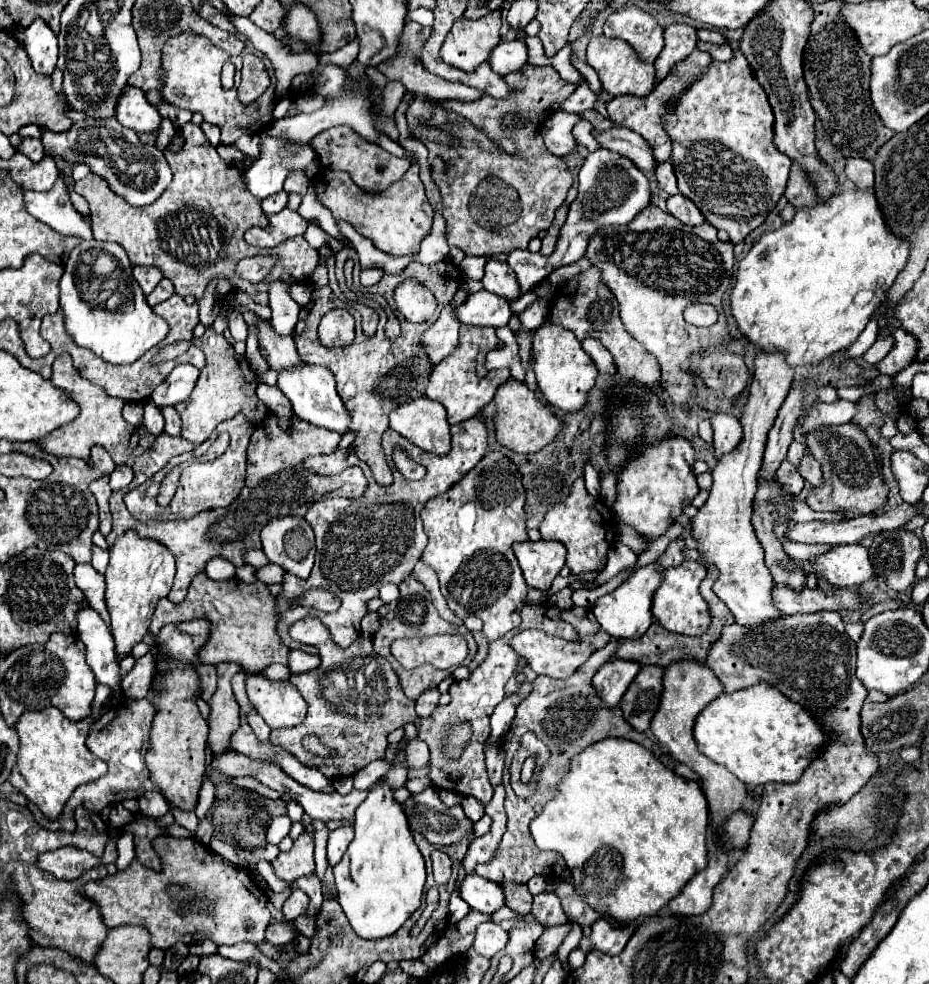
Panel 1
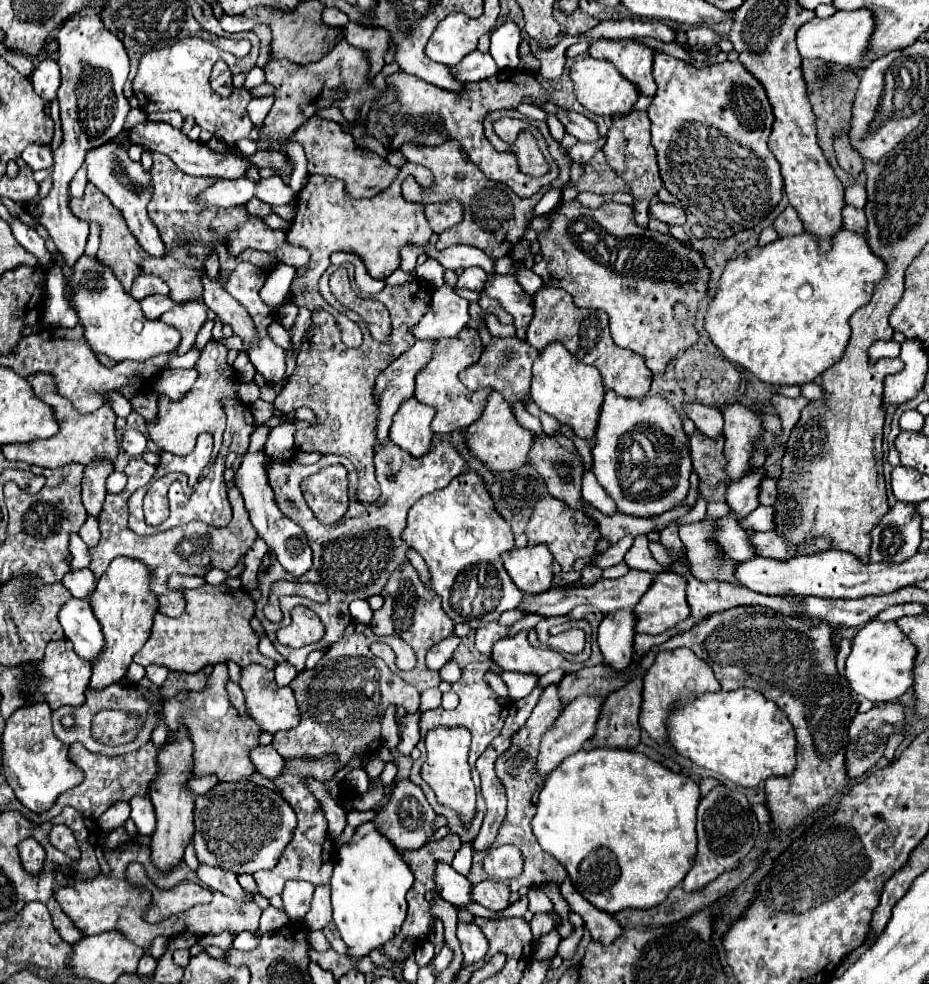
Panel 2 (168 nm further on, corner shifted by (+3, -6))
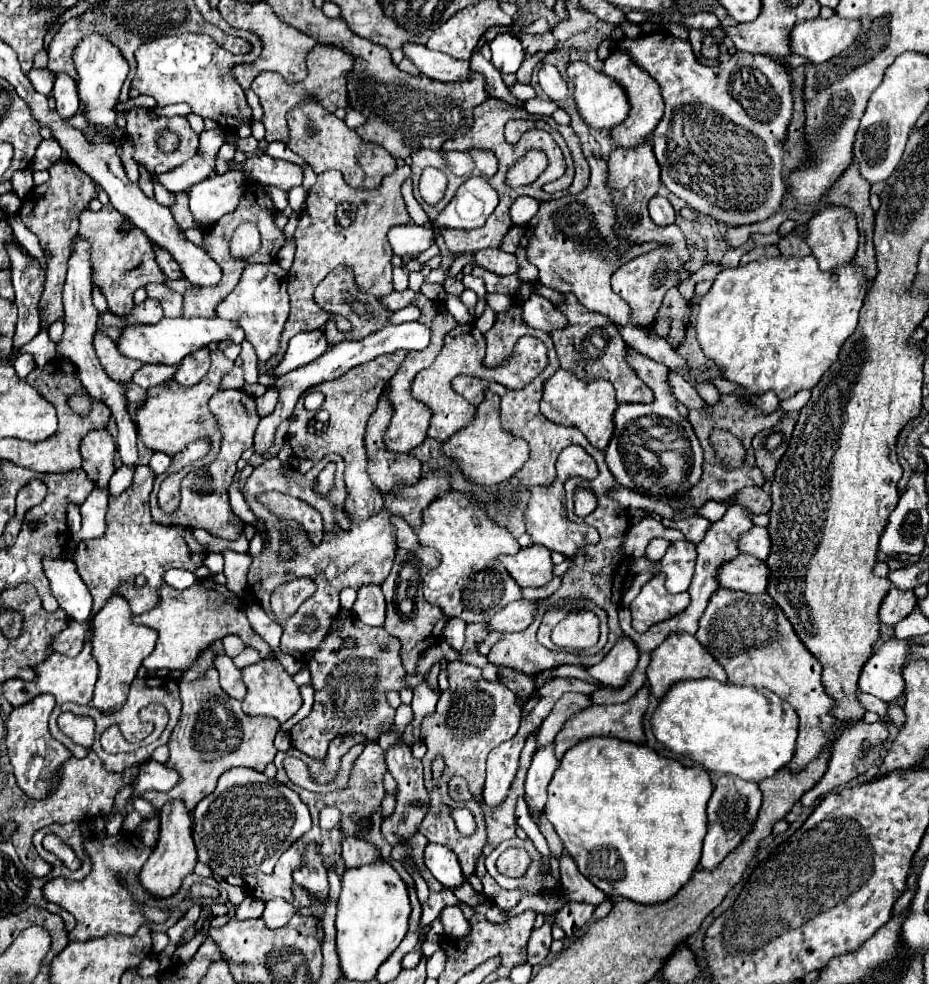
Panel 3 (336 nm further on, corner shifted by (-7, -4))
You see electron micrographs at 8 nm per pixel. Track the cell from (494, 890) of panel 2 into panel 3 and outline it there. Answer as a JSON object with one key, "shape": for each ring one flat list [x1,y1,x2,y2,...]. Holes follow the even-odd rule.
{"shape":[[462,883,462,885,458,885,458,889,450,889,460,901,464,901,464,903,468,903,470,907,476,907,476,905,480,905,482,901,478,899,478,895,474,893,474,889,472,889,472,885,470,883]]}

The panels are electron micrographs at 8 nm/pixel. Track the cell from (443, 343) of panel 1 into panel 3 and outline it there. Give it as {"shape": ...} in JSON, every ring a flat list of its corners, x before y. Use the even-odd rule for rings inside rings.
{"shape":[[382,395,380,401,378,401,378,409,374,411,374,415,368,419,368,425,366,425,366,437,364,437,364,445,366,445,366,453,368,453,368,475,374,483,376,489,380,489,380,493,386,497,390,495,394,489,398,489,400,485,416,485,416,481,422,477,422,465,416,457,412,457,410,453,392,453,392,451,386,451,384,447,384,433,386,433,386,427,390,423,390,415,392,415,392,409,390,409,390,403,386,401,386,397]]}

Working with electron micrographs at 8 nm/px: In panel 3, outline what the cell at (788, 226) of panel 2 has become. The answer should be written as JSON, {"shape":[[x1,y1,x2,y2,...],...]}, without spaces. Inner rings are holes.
{"shape":[[788,233,786,237,782,237,778,243,778,249,784,257,806,257,806,255,810,255,810,247,796,233]]}

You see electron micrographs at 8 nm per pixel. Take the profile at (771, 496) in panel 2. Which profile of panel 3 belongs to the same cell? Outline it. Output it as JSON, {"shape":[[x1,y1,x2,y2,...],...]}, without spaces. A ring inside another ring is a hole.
{"shape":[[750,487,750,489,742,489,742,493,738,493,738,497,730,497,728,505,730,503,742,505,750,513,768,513,772,501,770,501,770,495,762,487]]}

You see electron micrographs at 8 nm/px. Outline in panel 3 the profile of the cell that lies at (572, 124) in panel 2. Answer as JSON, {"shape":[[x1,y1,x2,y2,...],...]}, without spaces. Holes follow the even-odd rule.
{"shape":[[542,65,538,69,538,79,540,85,544,89,544,93,552,99,552,101,564,101,566,95,570,95,566,81,562,79,562,75,558,73,558,69,554,65]]}

